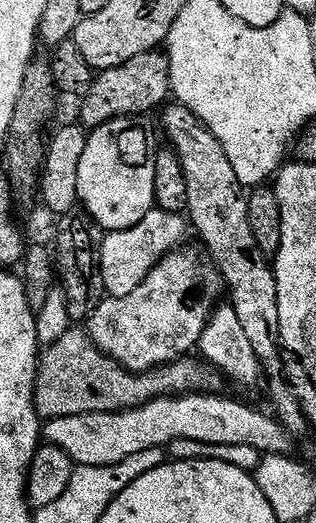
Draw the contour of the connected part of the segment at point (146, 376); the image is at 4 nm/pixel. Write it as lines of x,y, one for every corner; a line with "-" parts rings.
72,329
60,337
52,346
41,352
38,361
38,376
34,386
34,408
38,411
39,420
49,421
60,417
76,417
84,413
112,413
127,411
133,407
144,405
153,399
162,399
165,395
204,395
218,393
223,390
223,376
219,375
209,363
198,357
183,357
165,363
155,371
128,371
114,359
108,358
99,349
89,334
82,329

